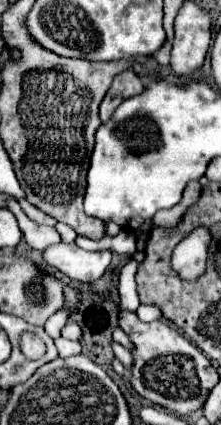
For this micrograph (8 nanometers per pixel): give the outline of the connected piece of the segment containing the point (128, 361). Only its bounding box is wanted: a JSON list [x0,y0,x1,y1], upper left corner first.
[112,341,132,371]

